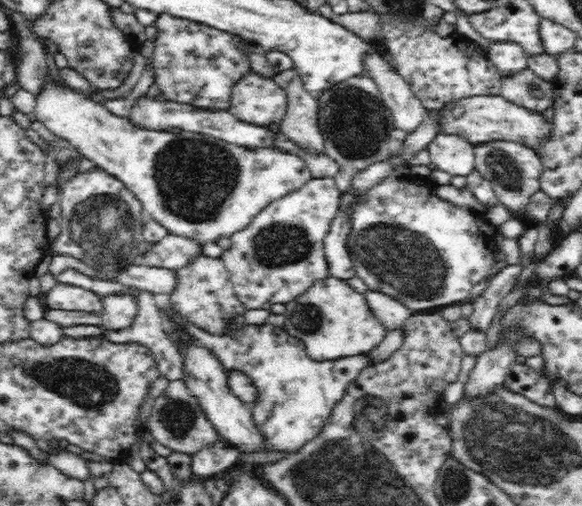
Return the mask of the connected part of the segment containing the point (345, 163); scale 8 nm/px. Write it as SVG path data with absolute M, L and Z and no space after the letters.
M360 75L336 83L318 95L318 104L325 154L340 163L340 172L333 179L337 190L343 194L349 189L352 175L358 169L384 160L391 153L389 135L395 127L376 81L369 76Z

